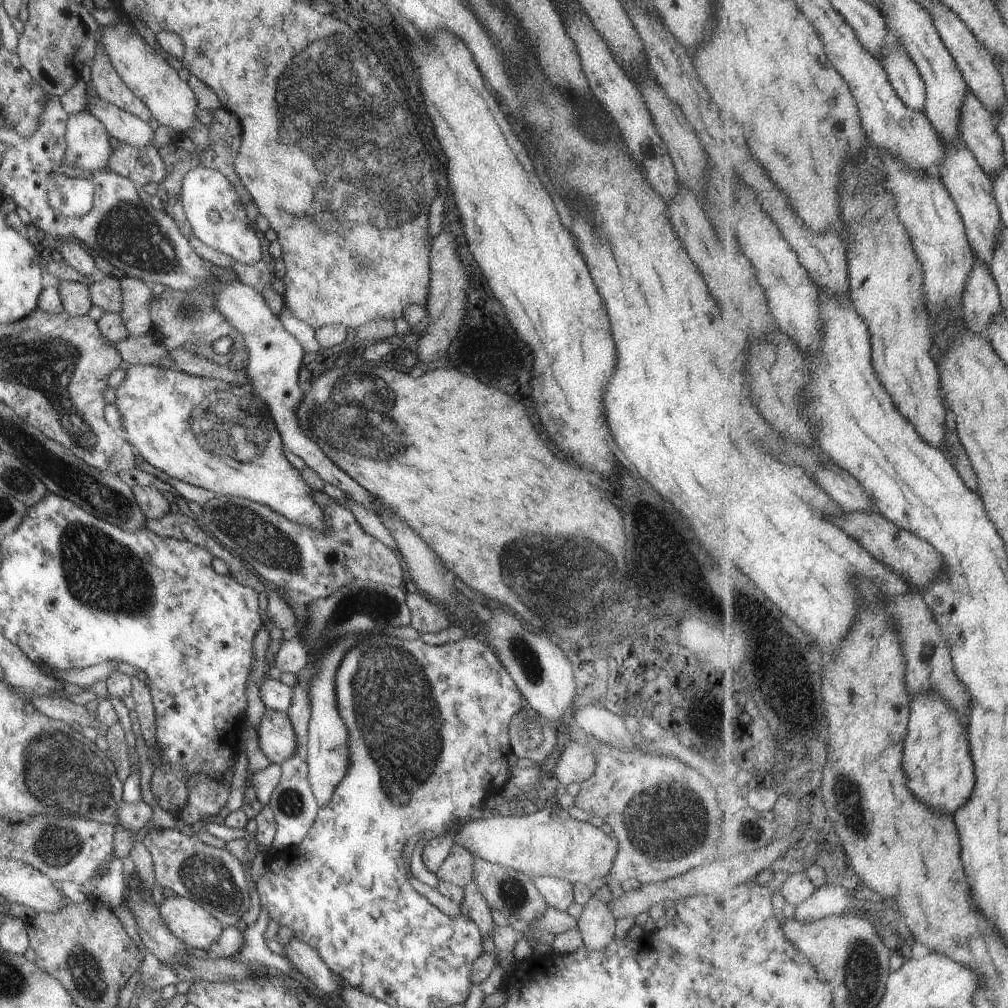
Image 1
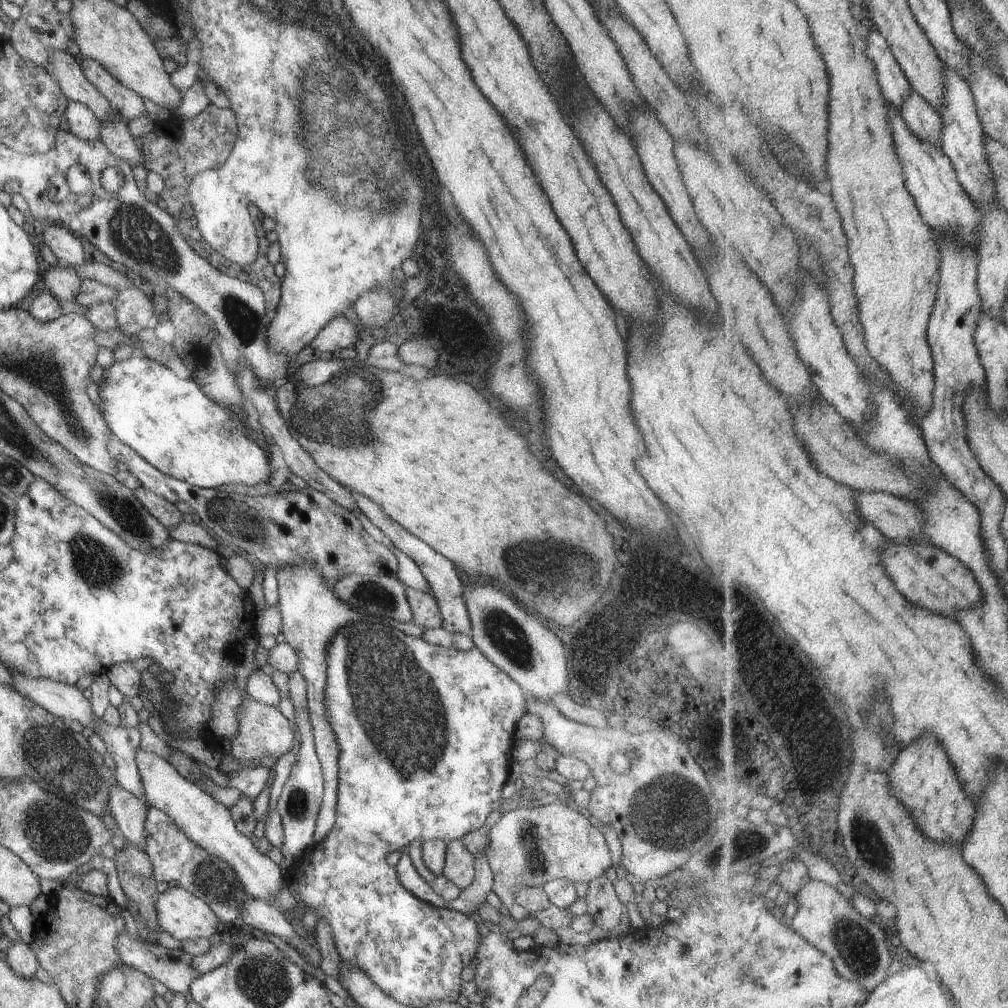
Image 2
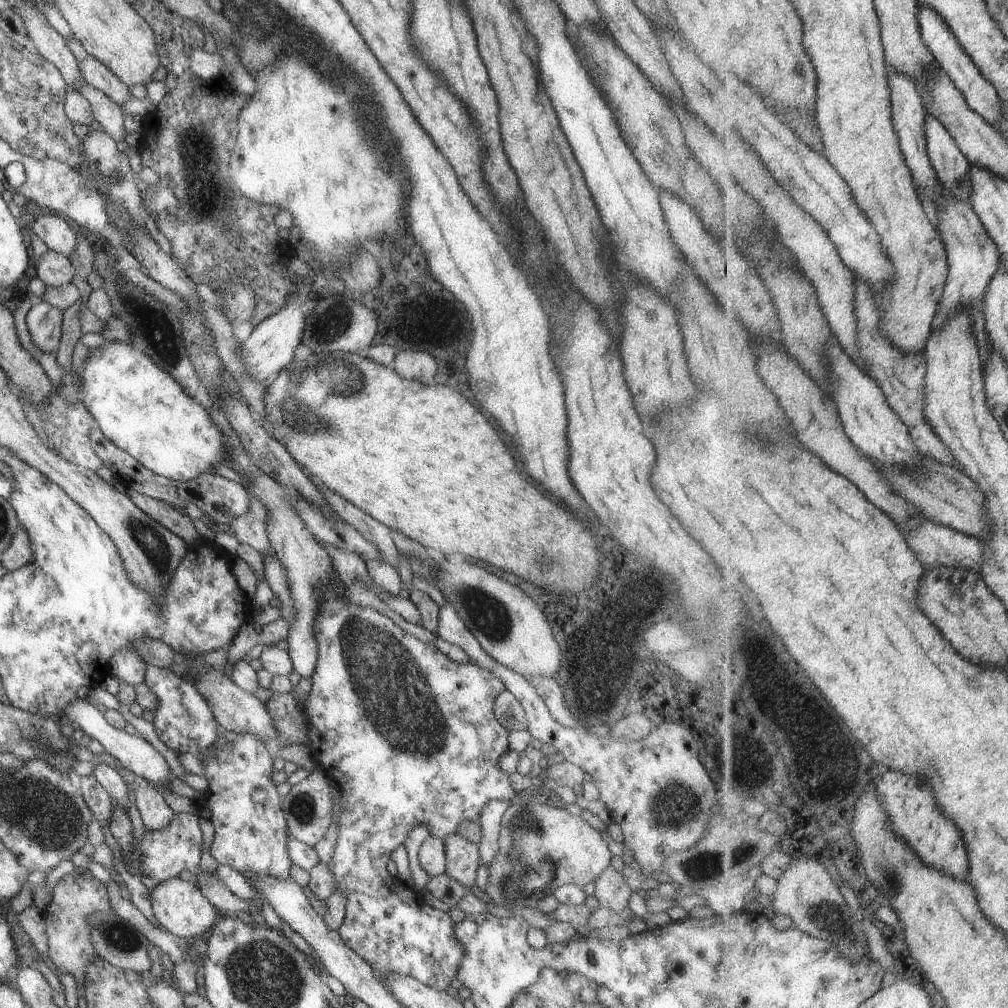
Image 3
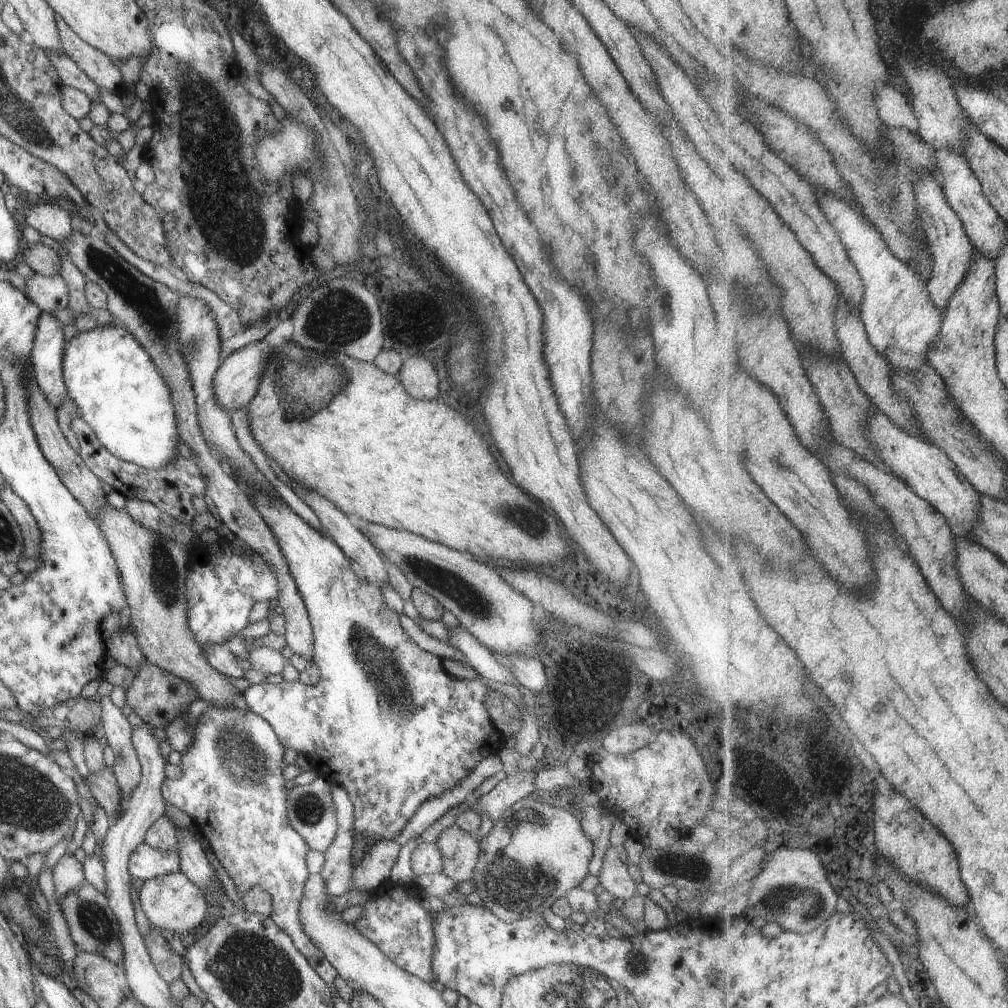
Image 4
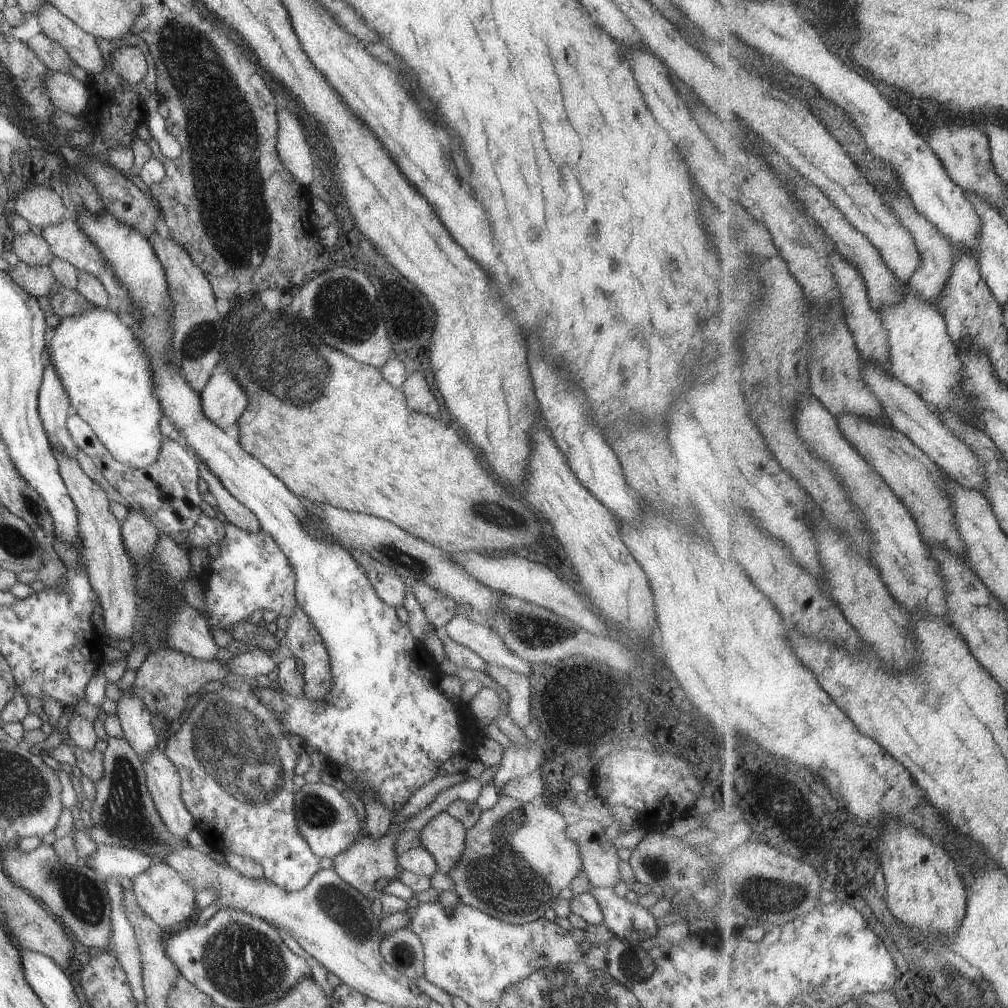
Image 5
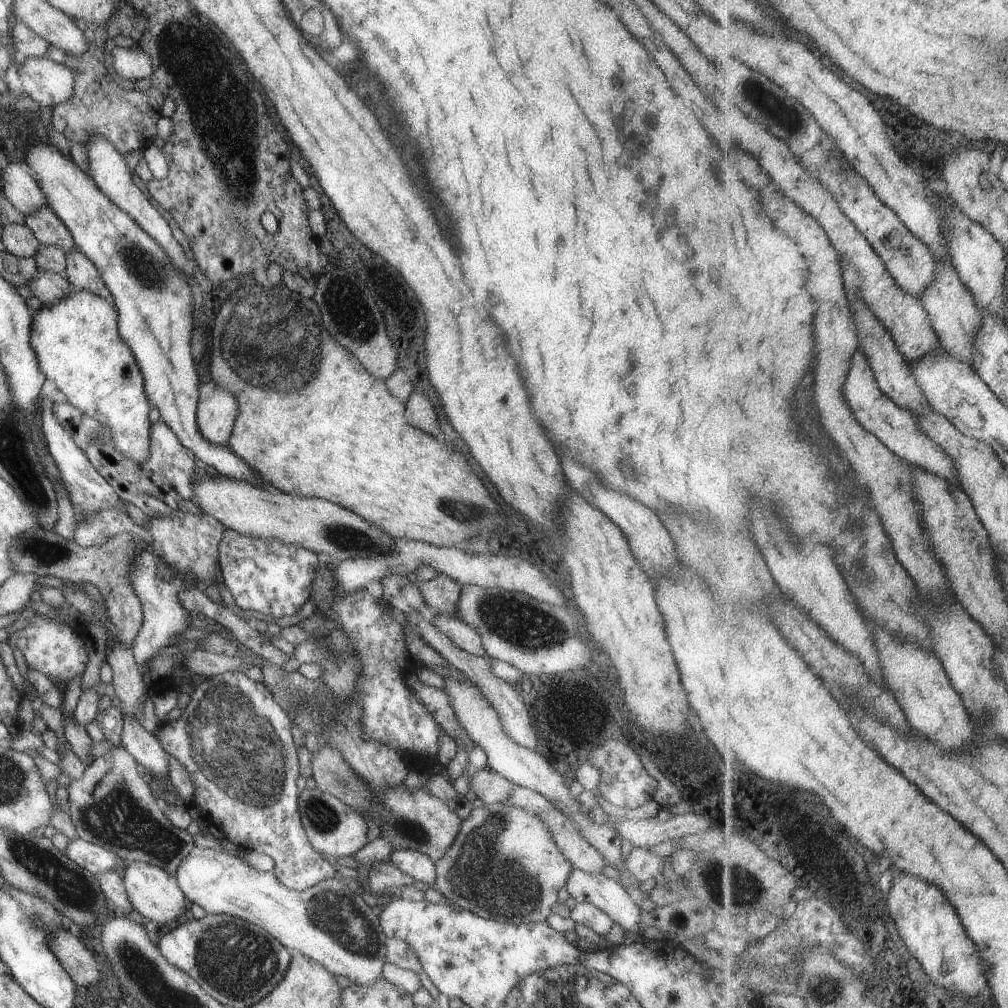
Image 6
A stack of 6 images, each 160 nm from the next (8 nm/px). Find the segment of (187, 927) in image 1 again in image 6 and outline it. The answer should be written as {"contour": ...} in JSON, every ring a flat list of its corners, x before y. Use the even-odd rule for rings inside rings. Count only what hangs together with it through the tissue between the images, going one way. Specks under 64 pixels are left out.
{"contour":[[130,861,124,867,122,883,131,908,135,909,147,920,151,920,151,922,161,924,175,920,188,906,184,894,178,887,176,877,171,876,161,867,143,861]]}

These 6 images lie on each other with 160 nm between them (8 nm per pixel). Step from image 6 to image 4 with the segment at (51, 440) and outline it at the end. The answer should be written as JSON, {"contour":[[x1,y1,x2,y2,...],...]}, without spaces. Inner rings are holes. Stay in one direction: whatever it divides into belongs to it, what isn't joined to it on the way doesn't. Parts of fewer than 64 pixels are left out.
{"contour":[[41,311,30,350,30,367,34,374,34,381,45,395,47,402,55,408,68,396,62,379,61,360,64,359,63,347,65,341,63,341,61,326,62,323,57,321,51,313]]}

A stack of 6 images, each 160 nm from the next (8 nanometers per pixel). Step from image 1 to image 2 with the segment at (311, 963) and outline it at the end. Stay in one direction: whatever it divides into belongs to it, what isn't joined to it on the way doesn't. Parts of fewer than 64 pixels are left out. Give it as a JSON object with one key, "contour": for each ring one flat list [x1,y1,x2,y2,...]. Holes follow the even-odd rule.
{"contour":[[249,897,241,902,238,923,256,928,265,934,274,934,285,942,288,940,293,949,307,954,312,964,317,965,320,962,317,946,304,943,283,914,265,901]]}

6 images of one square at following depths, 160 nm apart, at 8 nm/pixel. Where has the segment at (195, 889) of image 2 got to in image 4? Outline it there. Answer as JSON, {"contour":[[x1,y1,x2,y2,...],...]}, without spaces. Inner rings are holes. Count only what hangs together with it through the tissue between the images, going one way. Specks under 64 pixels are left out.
{"contour":[[144,842,138,844,127,857,127,870,132,878,147,880,154,876,179,869,178,848,162,851]]}

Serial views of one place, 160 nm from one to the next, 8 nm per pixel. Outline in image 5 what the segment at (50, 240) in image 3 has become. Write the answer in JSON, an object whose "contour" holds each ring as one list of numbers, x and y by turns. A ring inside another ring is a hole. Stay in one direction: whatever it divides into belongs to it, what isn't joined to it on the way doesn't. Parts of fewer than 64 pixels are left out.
{"contour":[[26,185,14,197,14,212,28,224,43,228,68,215,61,198,47,185]]}

